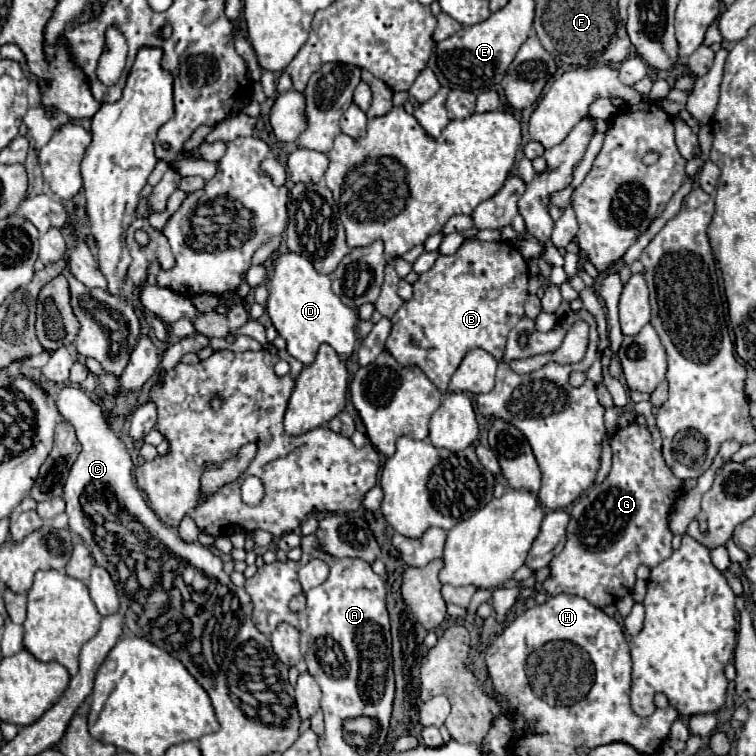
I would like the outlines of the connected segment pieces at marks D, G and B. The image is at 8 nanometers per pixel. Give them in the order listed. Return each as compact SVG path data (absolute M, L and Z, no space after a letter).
M286 253L274 259L268 293L266 311L278 333L286 339L286 351L294 359L302 365L310 365L322 343L328 343L342 361L350 359L356 347L356 325L360 319L354 309L344 305L332 293L332 281L328 275L320 275L308 259Z
M632 423L622 427L612 437L612 469L608 477L590 489L586 497L582 495L570 511L570 523L566 529L566 545L562 553L558 553L550 561L550 575L544 581L544 591L548 595L570 593L588 599L594 607L604 609L610 603L616 603L624 595L632 593L636 583L638 565L656 567L660 561L672 555L672 537L670 531L670 513L672 505L682 497L682 479L674 477L666 467L662 453L654 449L652 435L646 427Z
M468 241L468 243L464 243L454 255L438 257L436 263L434 263L434 267L432 267L430 271L422 273L422 275L420 275L420 281L414 283L414 295L412 295L412 299L406 301L406 303L396 311L396 315L392 317L392 333L390 333L388 341L386 341L386 351L388 351L402 367L410 367L410 365L420 367L420 369L424 371L424 375L436 385L436 389L438 389L440 393L446 393L448 381L450 381L452 373L458 369L458 365L462 363L462 359L464 359L464 355L466 355L468 351L482 347L482 349L488 351L496 361L502 359L508 333L510 333L510 331L514 329L514 325L524 317L524 303L526 303L526 299L528 299L528 263L522 259L522 255L520 255L512 245L508 245L508 243L504 243L504 241L496 241L496 243L488 243L488 241Z

